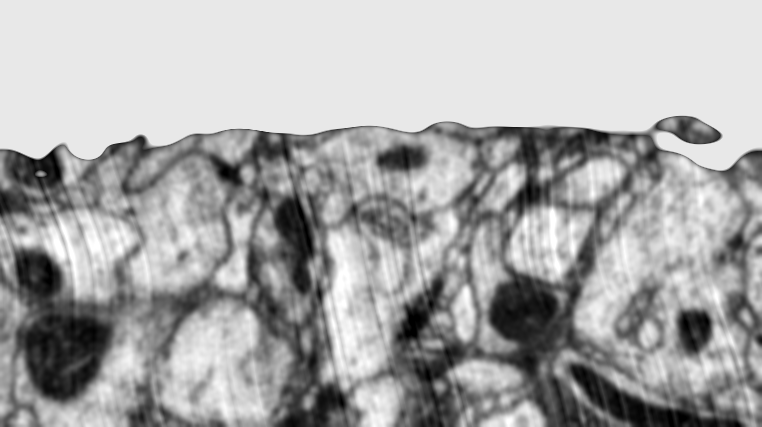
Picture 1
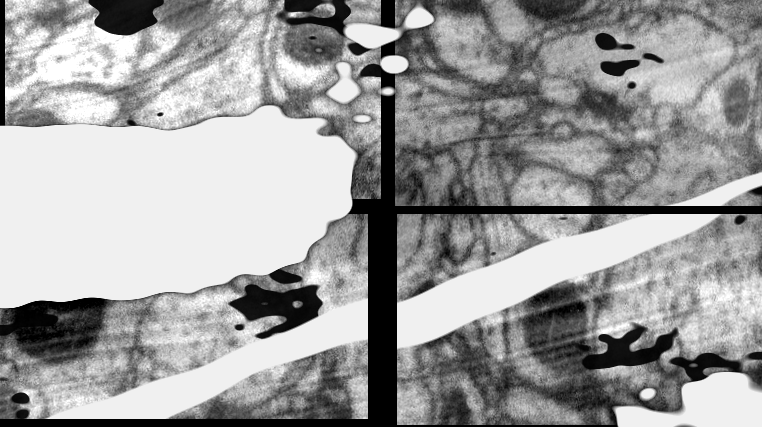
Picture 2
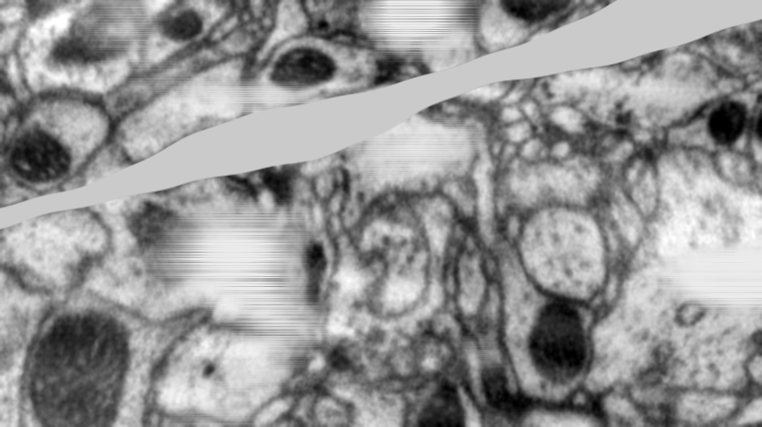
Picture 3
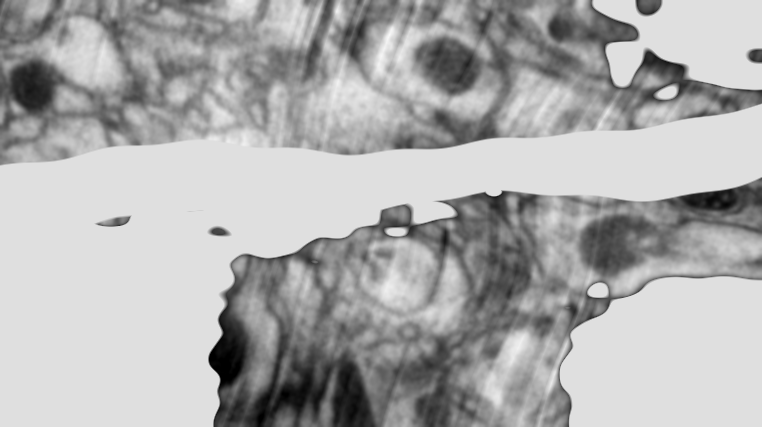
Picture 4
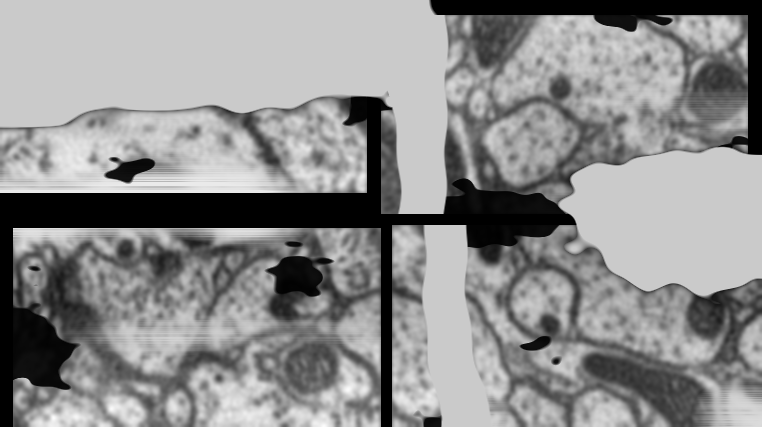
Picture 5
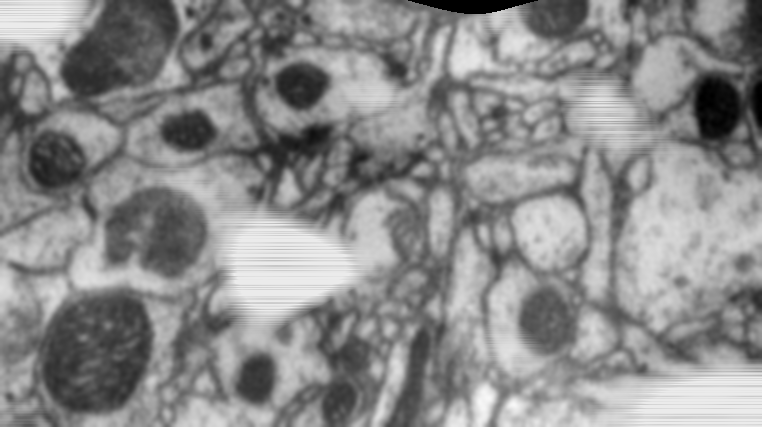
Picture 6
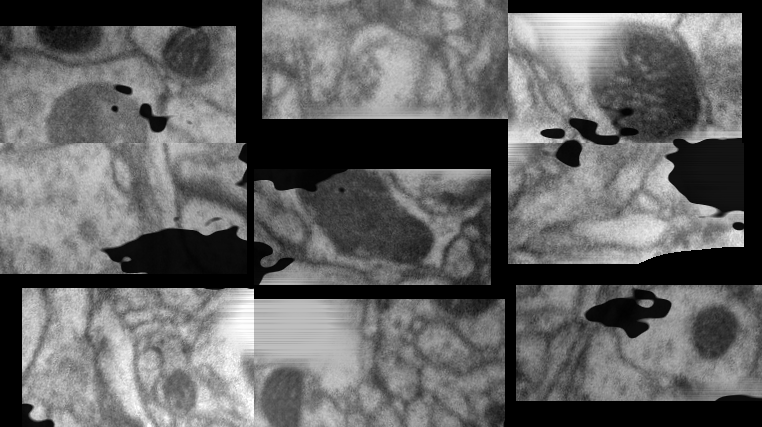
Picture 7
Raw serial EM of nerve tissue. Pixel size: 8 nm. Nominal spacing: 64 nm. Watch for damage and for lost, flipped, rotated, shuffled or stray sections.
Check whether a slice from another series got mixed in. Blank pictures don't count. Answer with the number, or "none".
5

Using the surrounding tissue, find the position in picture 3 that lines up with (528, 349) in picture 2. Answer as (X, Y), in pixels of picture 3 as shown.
(526, 360)

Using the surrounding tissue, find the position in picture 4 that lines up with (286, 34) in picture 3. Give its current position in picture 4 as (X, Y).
(464, 25)

